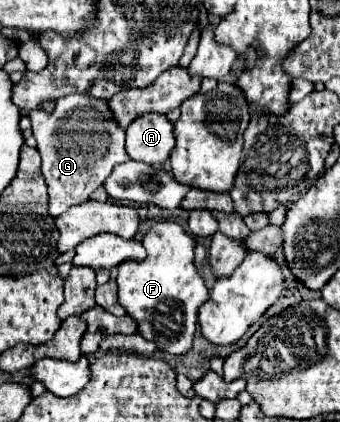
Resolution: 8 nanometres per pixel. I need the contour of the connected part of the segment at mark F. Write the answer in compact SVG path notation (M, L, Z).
M161 220L145 234L143 246L147 250L143 262L127 262L117 268L119 304L137 322L137 334L145 340L157 344L167 354L187 354L193 348L197 330L197 308L209 298L209 290L193 264L195 240L179 224Z

